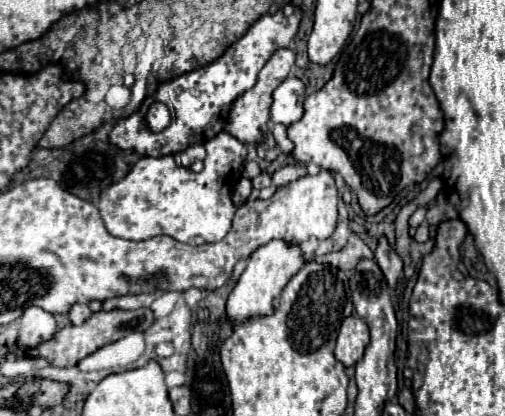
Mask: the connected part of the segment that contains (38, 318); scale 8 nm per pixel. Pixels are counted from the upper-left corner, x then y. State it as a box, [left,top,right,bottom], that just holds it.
[18,306,56,350]

